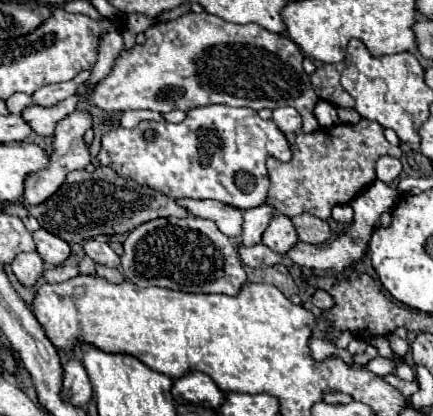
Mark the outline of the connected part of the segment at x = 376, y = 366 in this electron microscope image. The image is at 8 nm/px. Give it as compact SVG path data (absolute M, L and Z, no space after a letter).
M394 354L392 358L382 358L382 356L378 356L378 358L370 360L364 368L368 368L370 372L374 372L374 374L378 374L378 376L388 376L388 374L392 374L396 362L406 362L406 360L400 358L400 356L396 356L396 354Z

